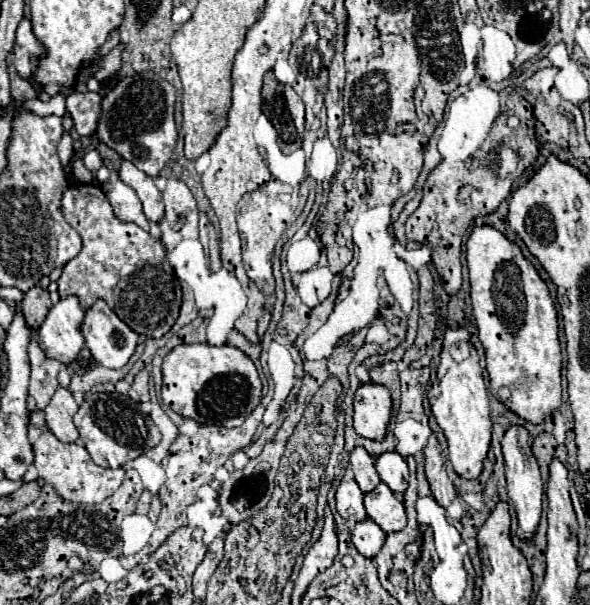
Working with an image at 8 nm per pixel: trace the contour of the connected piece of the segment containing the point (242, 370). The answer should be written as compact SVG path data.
M192 344L172 348L162 362L162 400L168 408L198 424L240 426L262 398L262 382L252 360L232 346Z

